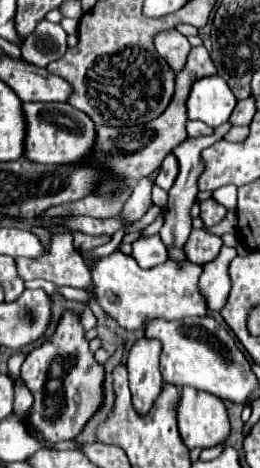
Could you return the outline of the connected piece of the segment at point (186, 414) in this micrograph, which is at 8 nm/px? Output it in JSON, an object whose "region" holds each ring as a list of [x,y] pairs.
{"region":[[[189,386],[181,388],[177,420],[179,434],[189,450],[225,444],[231,432],[223,400]]]}

